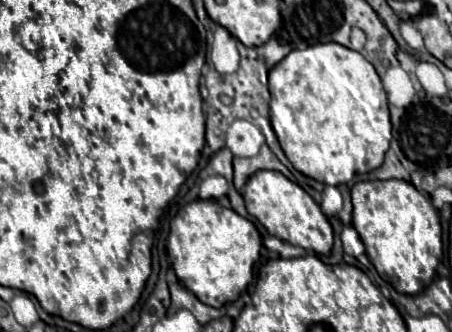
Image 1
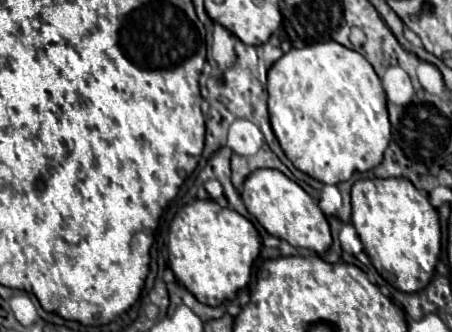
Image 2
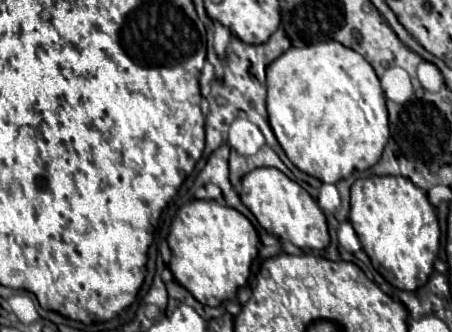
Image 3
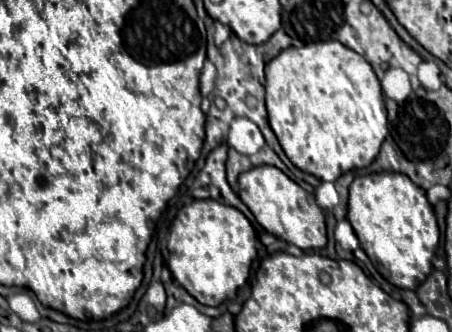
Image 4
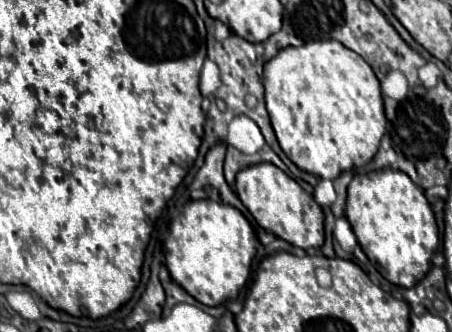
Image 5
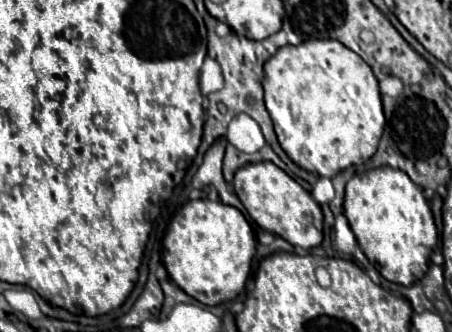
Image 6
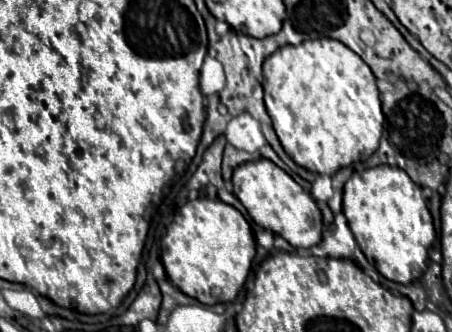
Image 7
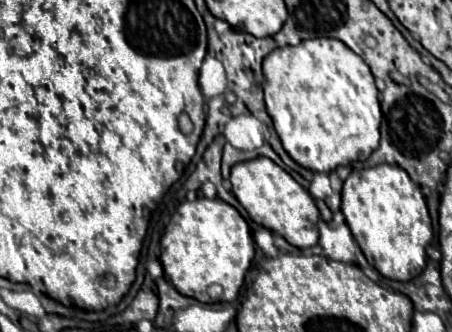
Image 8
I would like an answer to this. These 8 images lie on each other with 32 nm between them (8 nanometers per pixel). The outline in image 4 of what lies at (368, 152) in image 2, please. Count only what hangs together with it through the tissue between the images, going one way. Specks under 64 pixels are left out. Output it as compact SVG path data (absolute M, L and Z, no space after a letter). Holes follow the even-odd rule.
M338 40L286 48L266 68L270 126L294 166L334 182L352 168L374 162L388 134L386 106L372 66Z

